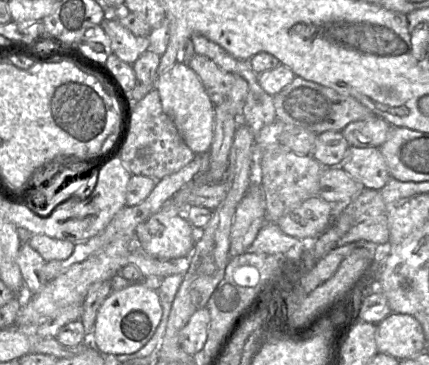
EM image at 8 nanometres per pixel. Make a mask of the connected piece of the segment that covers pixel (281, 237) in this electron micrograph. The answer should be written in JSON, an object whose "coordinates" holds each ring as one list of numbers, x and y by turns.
{"coordinates":[[265,221,247,252,285,254,292,248,306,248,306,243,308,242,285,234,276,223]]}

